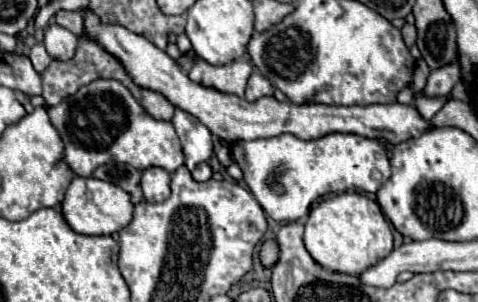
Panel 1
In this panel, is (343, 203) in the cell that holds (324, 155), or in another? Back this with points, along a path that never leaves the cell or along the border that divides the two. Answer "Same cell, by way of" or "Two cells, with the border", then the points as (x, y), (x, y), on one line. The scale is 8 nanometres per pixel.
Two cells, with the border (303, 220), (309, 215), (311, 207), (317, 201), (332, 194), (361, 191), (370, 195)

